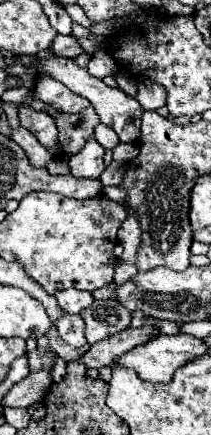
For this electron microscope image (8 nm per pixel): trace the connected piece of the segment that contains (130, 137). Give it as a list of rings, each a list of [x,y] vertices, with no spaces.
[[[52,55],[52,57],[46,59],[46,61],[32,61],[30,57],[16,57],[16,61],[24,63],[24,65],[38,65],[38,71],[40,71],[40,73],[50,73],[54,79],[58,79],[60,83],[64,83],[64,85],[66,85],[70,91],[74,91],[76,95],[86,97],[86,99],[92,103],[92,107],[96,109],[100,121],[102,121],[106,127],[114,129],[122,143],[134,143],[134,141],[138,141],[138,137],[140,137],[140,117],[142,117],[142,113],[144,113],[142,105],[138,103],[138,99],[126,95],[122,89],[108,87],[102,79],[96,79],[96,77],[88,75],[86,69],[80,69],[72,59],[66,59],[66,57],[56,57],[56,55]]]

